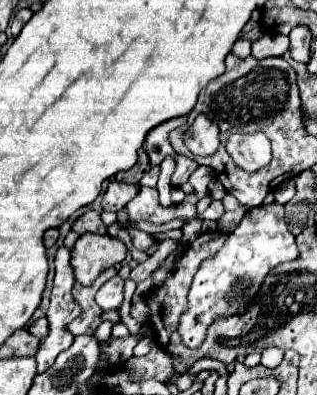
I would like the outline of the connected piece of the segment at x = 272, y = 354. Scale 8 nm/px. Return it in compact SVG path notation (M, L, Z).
M264 348L260 364L266 368L276 368L276 366L280 366L282 358L284 358L284 352L280 348Z

